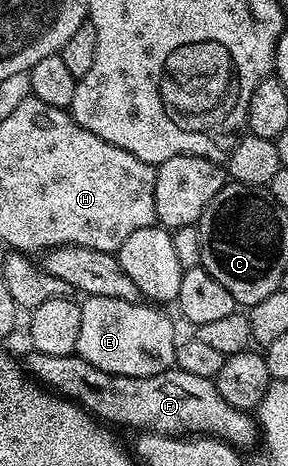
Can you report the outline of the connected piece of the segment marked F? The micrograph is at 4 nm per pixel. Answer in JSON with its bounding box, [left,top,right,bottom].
[22,350,258,448]

